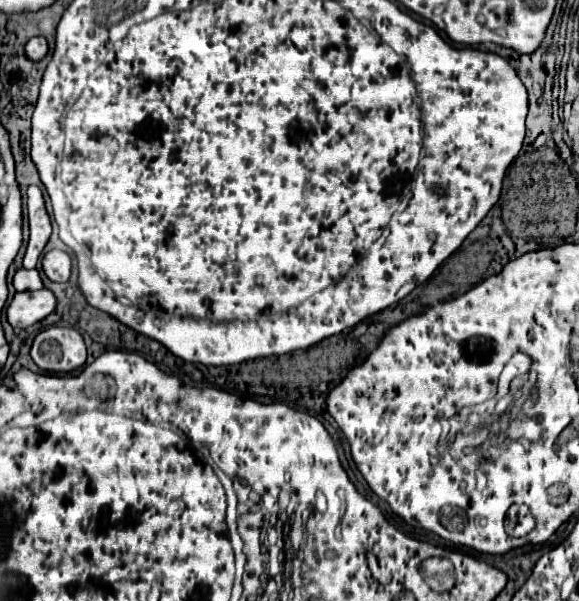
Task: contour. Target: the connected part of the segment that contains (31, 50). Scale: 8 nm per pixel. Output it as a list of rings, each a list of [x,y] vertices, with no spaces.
[[[33,37],[27,45],[25,45],[25,55],[31,61],[41,61],[47,55],[47,41],[43,37]]]

